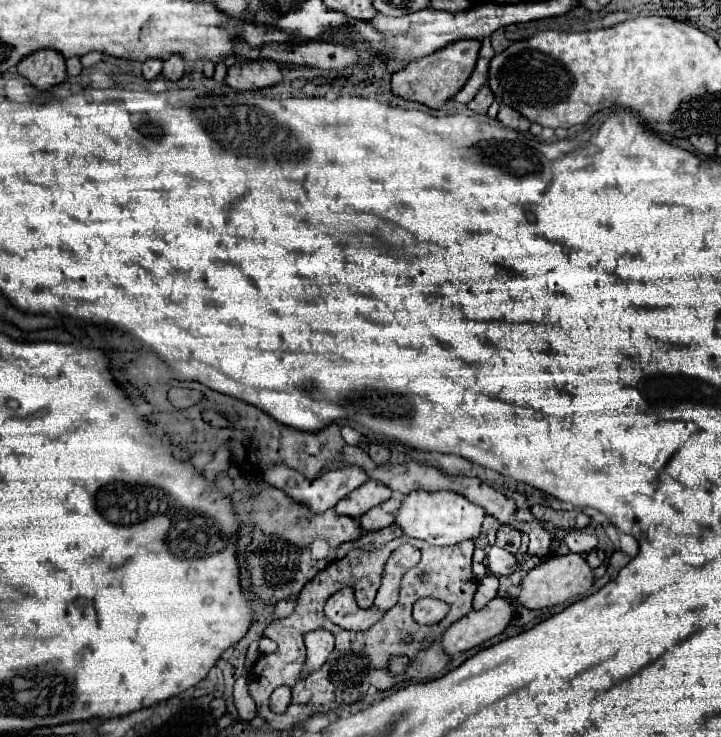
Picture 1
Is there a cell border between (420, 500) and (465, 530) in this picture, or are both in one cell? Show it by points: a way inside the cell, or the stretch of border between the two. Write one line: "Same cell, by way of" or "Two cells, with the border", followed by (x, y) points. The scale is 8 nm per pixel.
Same cell, by way of (448, 530)

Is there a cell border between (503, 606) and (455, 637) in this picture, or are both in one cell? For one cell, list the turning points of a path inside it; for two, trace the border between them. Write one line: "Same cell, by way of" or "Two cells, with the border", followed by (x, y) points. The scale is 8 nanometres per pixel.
Same cell, by way of (480, 621)

